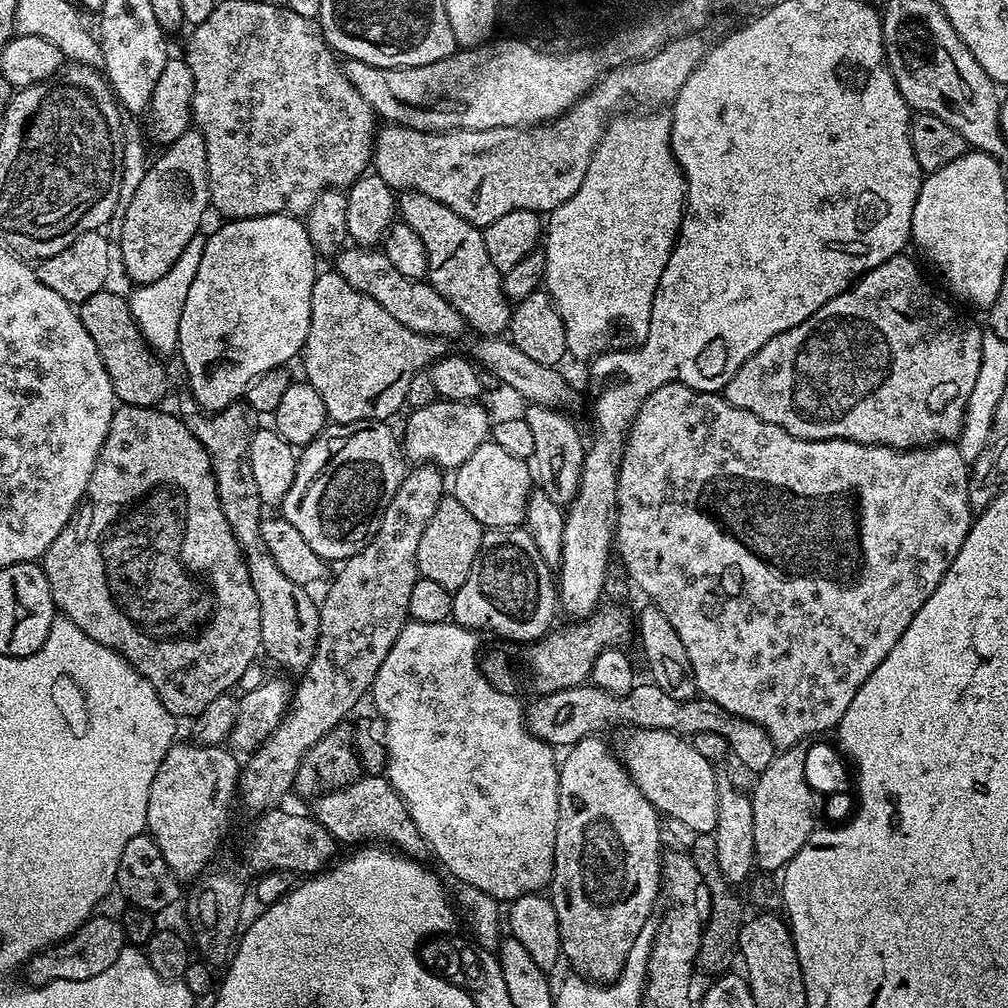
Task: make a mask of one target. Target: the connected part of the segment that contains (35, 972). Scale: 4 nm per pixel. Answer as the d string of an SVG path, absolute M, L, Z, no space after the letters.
M100 915L89 916L88 921L81 928L76 929L67 940L35 952L26 961L27 983L39 986L49 984L52 980L85 980L94 978L94 974L102 974L106 966L114 966L118 954L122 954L122 950L126 947L124 926L119 919L111 920L108 916Z

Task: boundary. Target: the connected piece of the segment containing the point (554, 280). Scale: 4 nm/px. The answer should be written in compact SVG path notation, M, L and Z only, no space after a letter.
M648 110L643 114L636 114L640 116L628 115L632 114L620 114L607 121L605 134L590 158L590 166L586 170L586 178L582 178L582 186L578 186L578 194L574 194L574 198L566 198L566 202L562 202L562 206L558 206L551 212L546 220L546 231L542 236L542 251L544 254L543 287L548 295L552 297L552 301L556 303L556 308L559 310L560 317L564 323L568 356L572 358L577 356L580 360L586 359L585 361L601 347L599 344L603 342L604 335L615 324L625 324L636 335L636 338L644 337L650 330L650 310L654 306L654 294L658 290L658 282L662 278L662 270L666 270L666 262L670 262L672 247L676 244L676 236L680 232L680 223L684 217L686 185L681 166L672 153L671 119L660 110Z

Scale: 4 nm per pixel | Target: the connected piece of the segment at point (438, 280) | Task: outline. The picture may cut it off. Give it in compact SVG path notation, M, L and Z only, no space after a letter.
M401 191L398 196L398 216L403 223L410 226L410 230L414 230L414 234L418 234L418 238L422 238L422 246L426 246L426 258L428 259L427 281L432 285L434 290L438 290L438 294L442 294L450 302L450 306L454 306L454 310L458 310L458 314L462 314L465 325L469 329L472 328L476 334L480 336L498 336L507 333L508 324L512 321L513 305L510 303L508 295L504 292L504 277L500 271L494 266L494 262L490 262L490 253L486 251L486 242L481 229L476 228L470 222L466 222L466 218L462 218L462 214L454 214L454 210L450 210L450 206L442 206L442 202L434 202L434 198L426 198L426 194L421 192Z

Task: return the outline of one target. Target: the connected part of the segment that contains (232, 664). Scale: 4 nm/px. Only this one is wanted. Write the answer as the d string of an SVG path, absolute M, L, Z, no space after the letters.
M120 404L116 412L112 415L110 422L110 430L106 434L106 438L100 447L98 458L94 462L94 470L90 474L90 482L86 486L84 496L80 500L79 506L76 507L76 513L70 518L70 522L66 522L66 526L62 530L62 534L58 534L58 538L54 538L54 542L50 542L50 546L45 550L42 557L42 567L46 574L46 582L50 582L50 590L52 597L56 603L59 615L65 620L74 622L74 626L78 626L78 630L82 630L82 634L86 634L90 638L94 638L94 642L98 642L102 646L106 646L110 650L114 650L122 658L126 658L134 666L134 670L138 670L138 674L142 674L150 682L150 686L154 686L154 690L158 694L158 698L162 698L162 706L166 706L166 710L170 710L170 714L177 718L191 718L196 716L202 710L206 710L206 706L210 706L210 702L214 702L214 698L231 693L232 687L243 678L248 672L248 667L256 660L256 655L261 655L262 649L262 618L260 617L260 606L258 604L258 594L254 592L254 586L248 577L248 567L244 565L244 558L240 551L240 543L234 538L234 534L230 528L230 522L226 520L226 514L222 514L222 506L218 498L218 490L216 489L216 479L214 478L214 470L210 458L206 454L206 450L202 446L202 442L184 425L183 419L179 416L172 416L169 412L160 411L159 407L153 406L143 408L137 404Z

